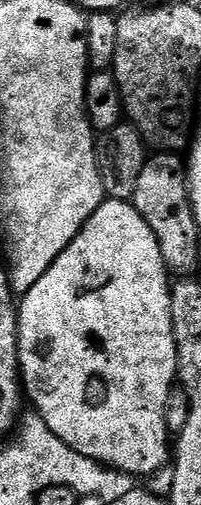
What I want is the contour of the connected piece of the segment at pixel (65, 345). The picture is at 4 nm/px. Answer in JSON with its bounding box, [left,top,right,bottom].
[18,199,178,477]

